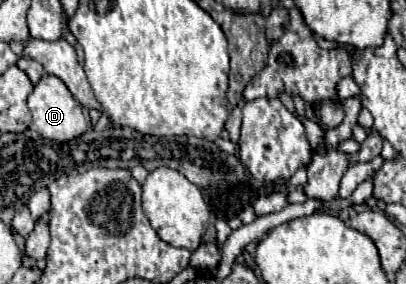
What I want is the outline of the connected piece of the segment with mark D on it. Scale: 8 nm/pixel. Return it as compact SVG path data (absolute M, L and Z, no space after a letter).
M42 76L34 86L34 92L28 98L28 108L32 112L32 128L46 140L54 142L70 142L88 130L89 123L84 118L82 104L76 102L66 88L66 84L58 76Z

